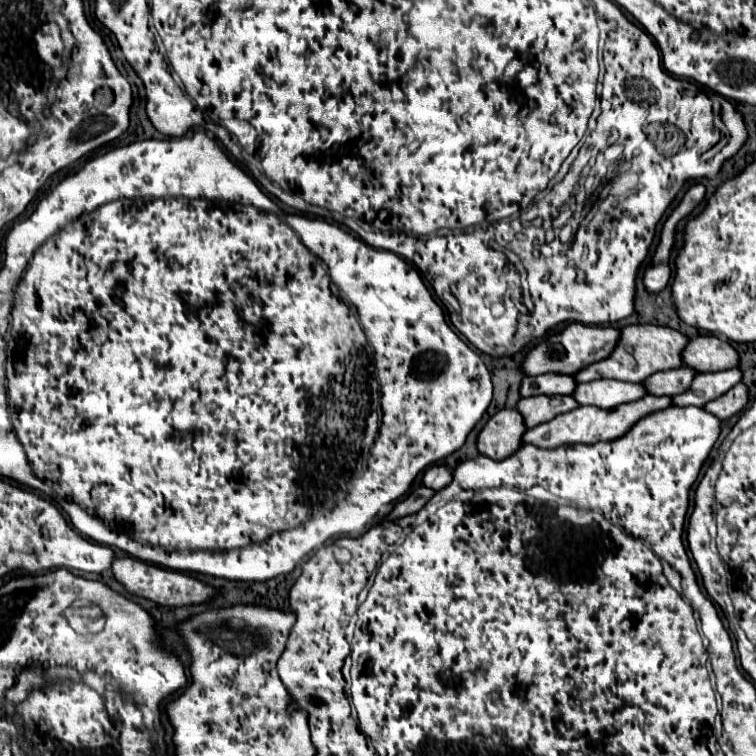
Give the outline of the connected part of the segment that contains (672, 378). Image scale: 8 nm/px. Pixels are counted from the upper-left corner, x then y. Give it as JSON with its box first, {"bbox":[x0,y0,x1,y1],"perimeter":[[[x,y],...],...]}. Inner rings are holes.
{"bbox":[644,366,698,396],"perimeter":[[[680,366],[674,370],[664,370],[652,374],[648,380],[644,380],[648,394],[654,396],[676,396],[680,392],[686,392],[698,372],[688,366]]]}

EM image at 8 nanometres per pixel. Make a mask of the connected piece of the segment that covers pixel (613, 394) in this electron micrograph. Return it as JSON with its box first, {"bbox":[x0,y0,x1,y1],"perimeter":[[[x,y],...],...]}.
{"bbox":[572,380,646,408],"perimeter":[[[592,380],[582,382],[576,386],[576,392],[572,394],[582,406],[598,406],[598,408],[616,408],[624,402],[640,400],[646,396],[644,384],[630,384],[620,380]]]}

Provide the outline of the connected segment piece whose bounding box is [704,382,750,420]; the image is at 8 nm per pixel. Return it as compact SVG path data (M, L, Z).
M736 384L734 388L730 388L724 396L720 396L718 400L712 400L708 402L704 408L708 412L712 412L714 416L718 416L720 420L728 420L730 416L738 414L742 408L748 406L748 400L750 400L750 392L748 392L748 386L746 384Z

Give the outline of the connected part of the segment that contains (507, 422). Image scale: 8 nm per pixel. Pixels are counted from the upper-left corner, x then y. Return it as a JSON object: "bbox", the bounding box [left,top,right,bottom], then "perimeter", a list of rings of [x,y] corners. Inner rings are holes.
{"bbox":[478,410,528,460],"perimeter":[[[500,410],[486,422],[484,430],[480,432],[478,450],[492,460],[504,460],[524,444],[522,436],[526,430],[528,428],[524,426],[520,412]]]}

